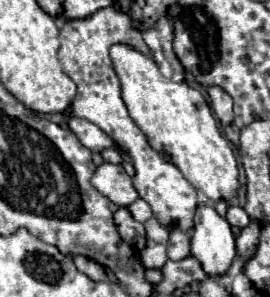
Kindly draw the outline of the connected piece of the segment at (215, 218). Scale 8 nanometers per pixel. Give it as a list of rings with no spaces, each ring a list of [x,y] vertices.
[[[200,204],[196,210],[192,256],[202,262],[210,276],[224,274],[236,256],[230,224],[214,210],[214,206]]]

